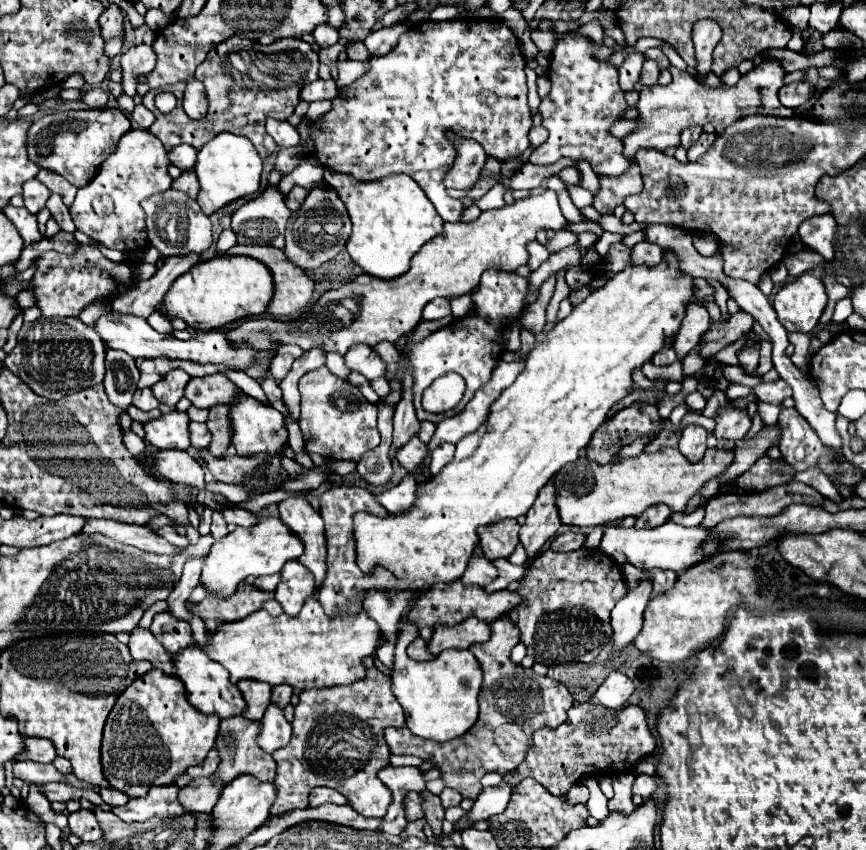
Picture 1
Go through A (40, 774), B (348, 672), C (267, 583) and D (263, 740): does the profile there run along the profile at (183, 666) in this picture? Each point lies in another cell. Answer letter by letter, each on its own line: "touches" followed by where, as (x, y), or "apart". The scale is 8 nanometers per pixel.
A: apart
B: touches (216, 661)
C: apart
D: apart

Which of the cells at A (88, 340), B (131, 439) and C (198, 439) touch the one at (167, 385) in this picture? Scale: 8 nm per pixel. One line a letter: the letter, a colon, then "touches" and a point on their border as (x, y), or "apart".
A: apart
B: apart
C: apart

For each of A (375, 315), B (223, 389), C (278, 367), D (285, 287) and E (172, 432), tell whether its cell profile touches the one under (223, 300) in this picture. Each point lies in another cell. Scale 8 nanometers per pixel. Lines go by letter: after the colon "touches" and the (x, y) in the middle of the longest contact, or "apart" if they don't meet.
A: touches (253, 316)
B: apart
C: apart
D: touches (266, 267)
E: apart

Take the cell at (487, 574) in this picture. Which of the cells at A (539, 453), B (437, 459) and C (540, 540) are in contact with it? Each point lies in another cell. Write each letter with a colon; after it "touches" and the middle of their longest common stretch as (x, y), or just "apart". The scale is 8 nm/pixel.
A: touches (466, 568)
B: apart
C: apart

